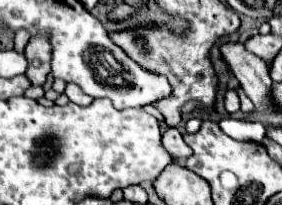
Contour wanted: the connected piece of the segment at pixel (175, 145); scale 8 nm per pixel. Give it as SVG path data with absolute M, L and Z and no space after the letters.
M174 127L166 129L162 133L162 147L174 157L174 159L186 159L192 155L192 149L186 145L186 141L182 139L182 133Z

